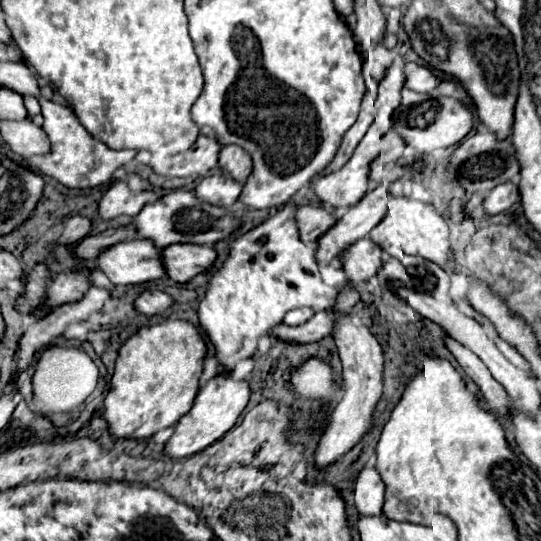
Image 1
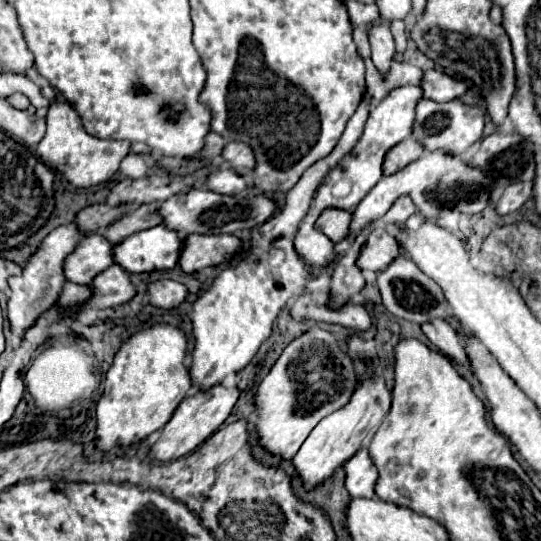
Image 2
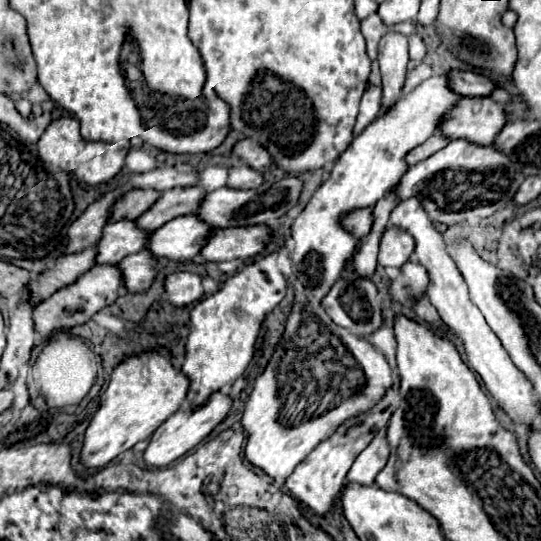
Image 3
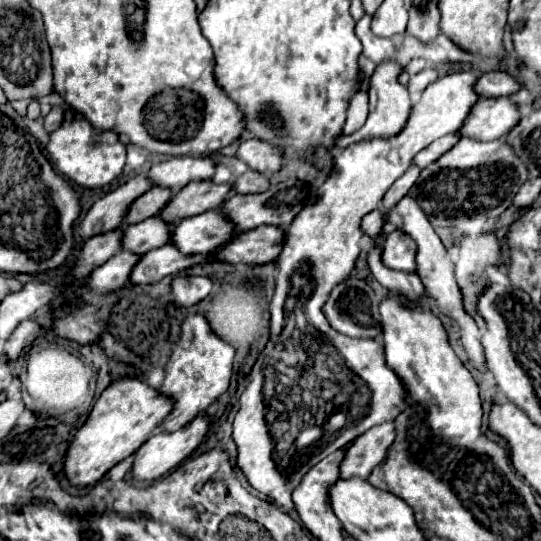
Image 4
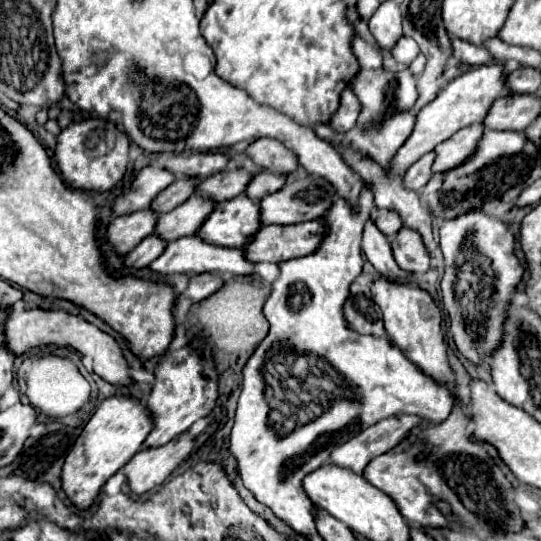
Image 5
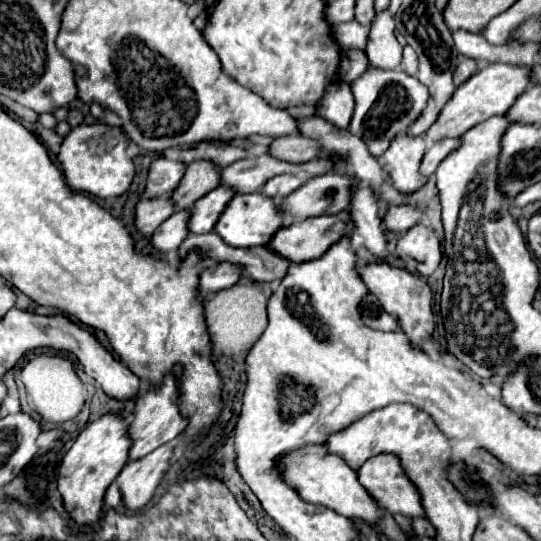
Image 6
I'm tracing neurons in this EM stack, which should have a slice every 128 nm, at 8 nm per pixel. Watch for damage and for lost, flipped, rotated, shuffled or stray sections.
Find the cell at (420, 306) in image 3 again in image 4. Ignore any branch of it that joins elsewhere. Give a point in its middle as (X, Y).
(408, 284)

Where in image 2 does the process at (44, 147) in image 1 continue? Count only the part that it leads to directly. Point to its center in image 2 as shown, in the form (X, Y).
(25, 127)

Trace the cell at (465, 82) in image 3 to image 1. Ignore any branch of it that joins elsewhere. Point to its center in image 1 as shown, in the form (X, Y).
(419, 78)

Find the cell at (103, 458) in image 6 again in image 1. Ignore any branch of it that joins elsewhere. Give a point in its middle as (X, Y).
(157, 374)

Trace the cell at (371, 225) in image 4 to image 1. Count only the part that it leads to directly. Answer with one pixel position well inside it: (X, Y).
(314, 223)

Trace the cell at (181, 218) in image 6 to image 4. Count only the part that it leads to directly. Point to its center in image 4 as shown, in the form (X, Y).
(115, 275)

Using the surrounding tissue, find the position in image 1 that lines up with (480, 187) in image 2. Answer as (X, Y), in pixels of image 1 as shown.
(479, 179)

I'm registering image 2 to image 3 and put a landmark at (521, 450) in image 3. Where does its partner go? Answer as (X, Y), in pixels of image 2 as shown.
(515, 454)

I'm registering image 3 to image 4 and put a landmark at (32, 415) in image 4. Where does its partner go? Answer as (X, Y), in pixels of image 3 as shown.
(38, 411)

